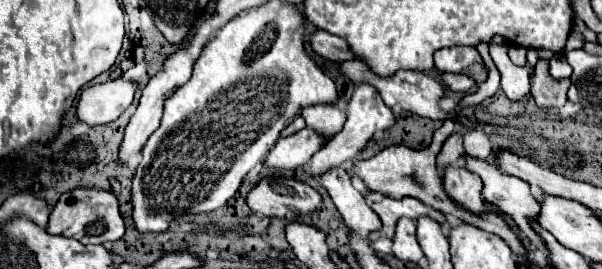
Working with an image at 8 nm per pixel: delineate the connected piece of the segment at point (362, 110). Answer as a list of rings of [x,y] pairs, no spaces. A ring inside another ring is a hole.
[[[357,84],[355,86],[355,92],[351,96],[351,102],[347,106],[347,122],[343,126],[343,130],[339,134],[335,134],[329,144],[323,146],[321,152],[313,154],[311,158],[311,168],[309,168],[309,174],[311,176],[319,176],[323,174],[325,170],[333,168],[333,166],[341,166],[347,158],[353,158],[357,156],[359,150],[363,150],[363,146],[369,142],[369,138],[375,134],[375,132],[381,132],[381,130],[387,130],[389,126],[395,124],[395,118],[393,118],[393,112],[389,110],[389,106],[383,104],[381,96],[377,94],[377,90],[371,86],[371,84]]]

